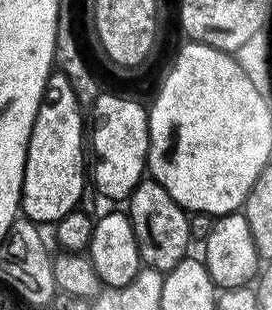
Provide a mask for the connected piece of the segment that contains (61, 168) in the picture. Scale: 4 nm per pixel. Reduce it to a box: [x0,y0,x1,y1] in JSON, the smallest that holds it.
[20,72,88,224]

